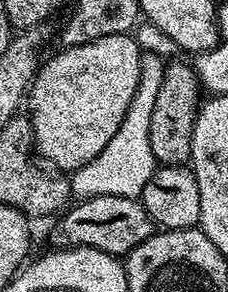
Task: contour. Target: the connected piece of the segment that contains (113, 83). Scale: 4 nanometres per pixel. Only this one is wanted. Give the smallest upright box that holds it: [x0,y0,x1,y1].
[26,33,142,171]

